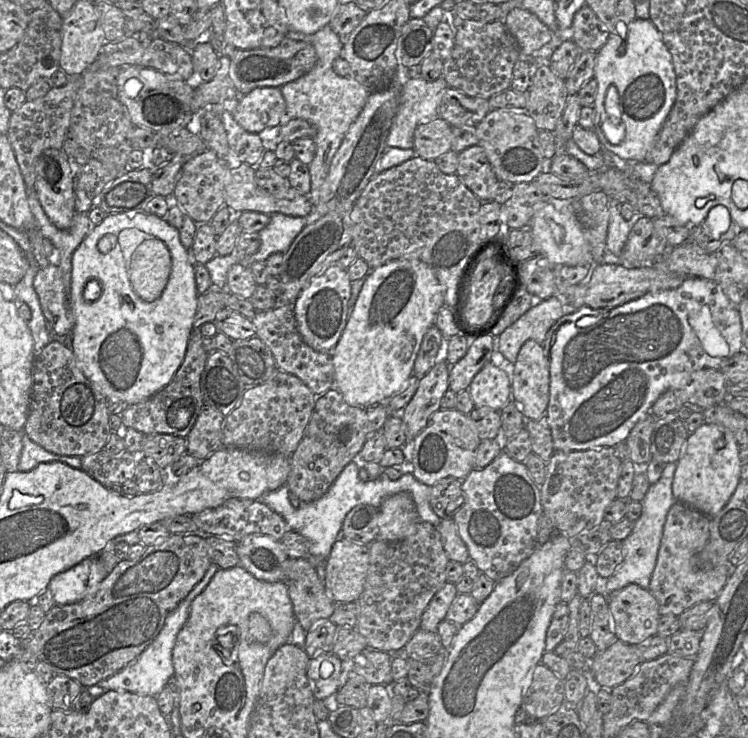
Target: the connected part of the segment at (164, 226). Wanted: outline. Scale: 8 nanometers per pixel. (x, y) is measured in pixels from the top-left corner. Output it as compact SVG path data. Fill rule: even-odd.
M144 211L108 214L99 225L93 226L72 256L68 309L73 321L71 349L77 367L106 399L119 399L131 405L152 397L171 382L184 360L197 311L198 295L195 263L190 251L182 245L175 227L165 218ZM125 229L141 230L151 238L162 241L169 249L172 261L170 277L161 296L153 302L143 301L132 288L118 242L120 232ZM90 279L98 280L102 286L102 294L94 302L86 301L83 296L84 287Z

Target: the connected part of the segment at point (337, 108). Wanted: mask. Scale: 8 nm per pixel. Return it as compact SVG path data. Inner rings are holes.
M329 26L310 35L290 31L287 38L309 42L317 54L317 63L311 71L280 87L286 103L285 119L301 118L316 128L316 135L313 138L316 144L316 153L313 161L308 165L311 192L307 195L312 205L315 206L319 203L319 188L329 173L332 159L351 125L365 106L371 92L354 79L339 76L334 72L333 62L341 54L344 39Z

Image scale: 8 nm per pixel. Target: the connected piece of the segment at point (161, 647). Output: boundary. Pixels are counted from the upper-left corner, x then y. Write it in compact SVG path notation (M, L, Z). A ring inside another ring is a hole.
M212 562L202 579L192 588L177 607L168 614L162 629L148 647L122 670L98 682L97 685L104 688L106 691L127 691L134 694L156 697L167 685L168 679L174 674L172 650L176 642L177 634L189 616L191 602L208 585L219 568L220 567L216 563Z

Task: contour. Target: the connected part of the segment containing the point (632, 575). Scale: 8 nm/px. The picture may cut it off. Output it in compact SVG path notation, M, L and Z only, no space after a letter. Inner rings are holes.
M676 462L666 464L658 482L649 486L646 495L640 502L642 506L641 515L634 522L632 532L622 541L623 562L616 572L605 580L605 593L602 595L609 595L629 584L636 584L643 589L649 588L651 576L656 566L666 516L670 508L676 503L672 491L676 467Z

